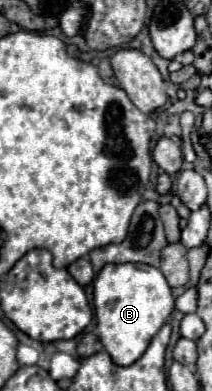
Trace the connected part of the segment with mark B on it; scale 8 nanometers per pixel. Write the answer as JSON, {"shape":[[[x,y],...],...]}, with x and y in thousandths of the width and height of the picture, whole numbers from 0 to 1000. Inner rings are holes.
{"shape":[[[505,675],[448,711],[439,777],[448,777],[467,864],[486,875],[495,900],[514,900],[514,910],[533,916],[533,926],[552,936],[618,936],[637,921],[656,921],[675,910],[712,864],[750,849],[750,839],[807,808],[807,798],[825,788],[825,762],[797,747],[797,726],[750,685],[689,675]]]}

